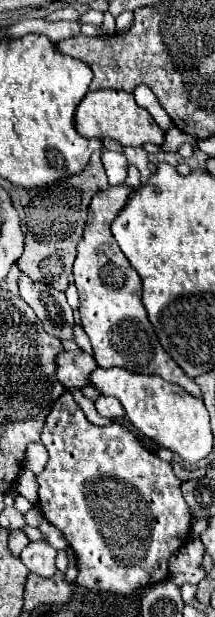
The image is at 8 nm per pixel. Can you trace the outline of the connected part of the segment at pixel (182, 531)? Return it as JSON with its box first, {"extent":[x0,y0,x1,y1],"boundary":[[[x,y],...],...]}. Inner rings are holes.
{"extent":[37,390,191,594],"boundary":[[[67,390],[59,400],[55,400],[45,420],[41,442],[49,450],[49,460],[43,472],[37,474],[39,508],[43,516],[65,534],[77,556],[77,584],[89,590],[133,594],[139,588],[165,580],[169,576],[167,560],[191,536],[191,512],[181,496],[179,478],[173,474],[171,464],[145,450],[121,424],[99,428],[87,422],[83,410]]]}

